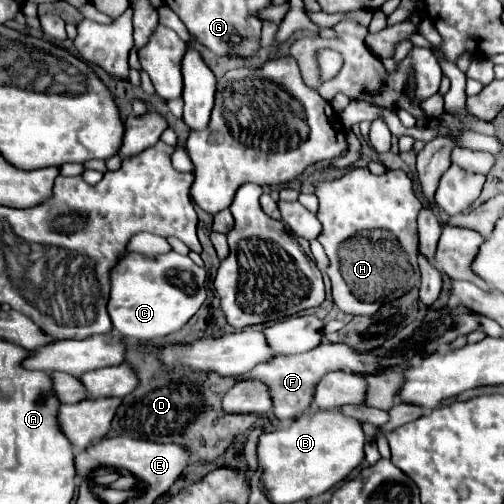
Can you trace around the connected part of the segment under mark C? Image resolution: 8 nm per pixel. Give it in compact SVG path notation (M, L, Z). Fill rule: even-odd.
M126 250L112 268L110 282L108 314L114 330L136 340L154 340L178 332L206 300L206 270L196 266L188 256L176 252L150 258Z

